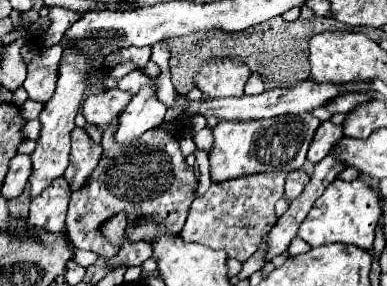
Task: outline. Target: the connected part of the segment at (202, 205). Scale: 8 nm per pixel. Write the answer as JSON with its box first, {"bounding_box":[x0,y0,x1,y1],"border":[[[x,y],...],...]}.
{"bounding_box":[180,171,286,263],"border":[[[278,171],[212,183],[204,197],[194,199],[180,237],[184,241],[202,243],[212,249],[224,249],[228,257],[244,263],[258,249],[258,243],[268,233],[262,229],[272,229],[272,225],[276,225],[274,203],[284,195],[284,179],[286,173]]]}

